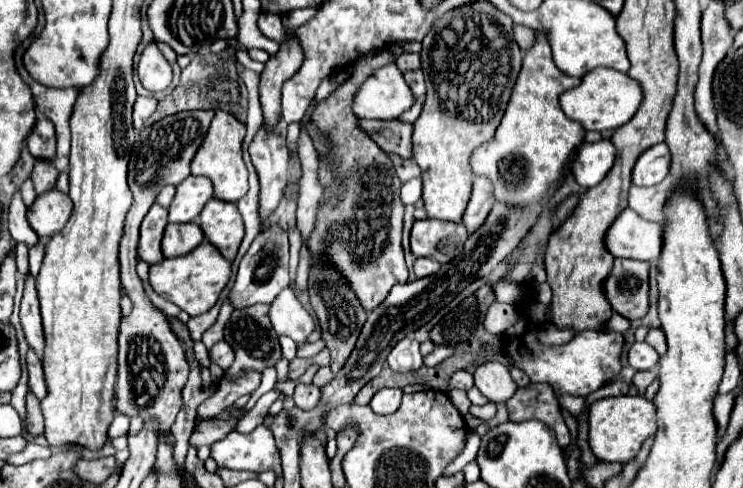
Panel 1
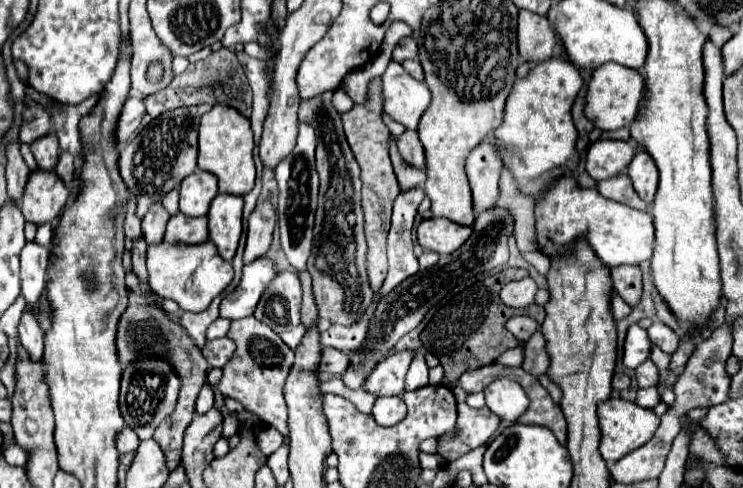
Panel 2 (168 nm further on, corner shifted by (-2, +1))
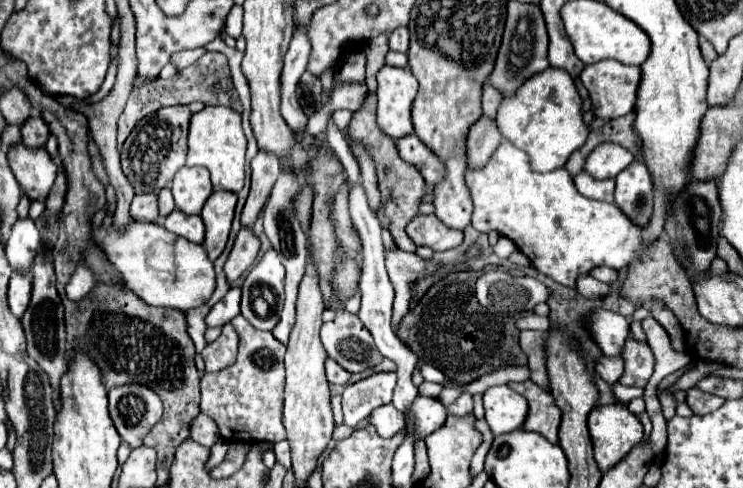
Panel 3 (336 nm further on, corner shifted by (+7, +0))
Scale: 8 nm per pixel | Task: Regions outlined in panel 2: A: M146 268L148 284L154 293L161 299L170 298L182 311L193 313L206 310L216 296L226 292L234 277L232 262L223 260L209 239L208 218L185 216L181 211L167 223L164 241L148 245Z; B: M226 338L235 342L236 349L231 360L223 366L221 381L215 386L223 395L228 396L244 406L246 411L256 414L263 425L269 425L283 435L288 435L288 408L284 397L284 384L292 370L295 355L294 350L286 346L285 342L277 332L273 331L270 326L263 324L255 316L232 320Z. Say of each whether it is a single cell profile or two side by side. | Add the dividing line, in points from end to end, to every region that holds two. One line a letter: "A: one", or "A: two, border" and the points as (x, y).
A: two, border (210, 239), (193, 244), (169, 244), (164, 241)
B: one

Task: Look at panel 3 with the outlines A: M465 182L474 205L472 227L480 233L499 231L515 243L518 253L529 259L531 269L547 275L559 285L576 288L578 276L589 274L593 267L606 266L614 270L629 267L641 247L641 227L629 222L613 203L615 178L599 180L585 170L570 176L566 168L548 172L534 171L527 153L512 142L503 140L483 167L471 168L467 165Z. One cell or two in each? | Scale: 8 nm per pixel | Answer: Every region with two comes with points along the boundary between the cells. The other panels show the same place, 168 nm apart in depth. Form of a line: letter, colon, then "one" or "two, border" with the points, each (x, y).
A: two, border (573, 176), (573, 184), (579, 192), (590, 198), (612, 203)

